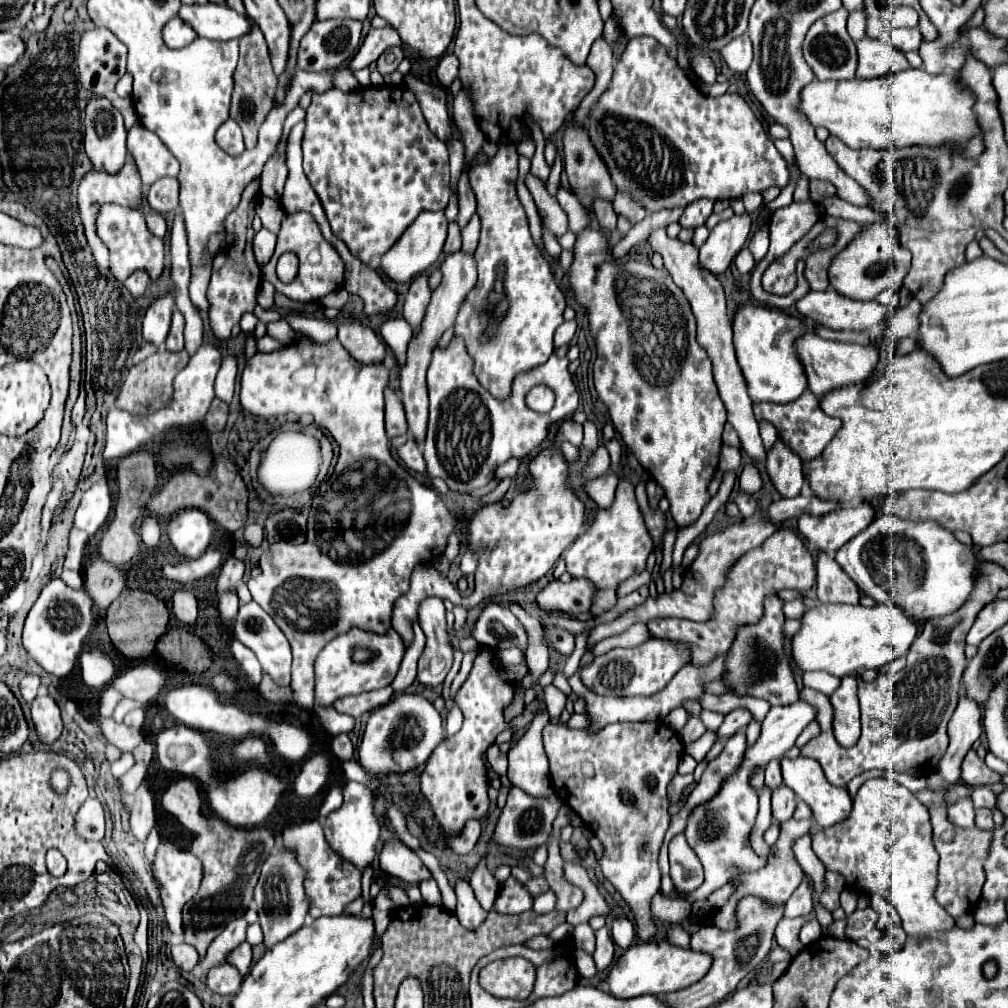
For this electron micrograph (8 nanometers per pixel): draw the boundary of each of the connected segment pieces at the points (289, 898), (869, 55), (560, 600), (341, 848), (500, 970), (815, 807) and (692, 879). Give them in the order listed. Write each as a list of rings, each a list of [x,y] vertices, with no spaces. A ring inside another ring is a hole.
[[[280,844],[274,846],[274,850],[270,852],[270,856],[262,866],[262,874],[254,890],[254,900],[258,904],[258,916],[260,916],[266,948],[272,948],[276,942],[282,942],[284,938],[288,938],[290,934],[294,934],[304,926],[306,914],[310,910],[310,900],[304,894],[304,878],[306,872],[298,864],[296,854]]]
[[[862,38],[856,42],[858,48],[858,70],[860,78],[878,78],[910,68],[908,60],[896,50],[888,38]]]
[[[574,578],[570,584],[552,582],[538,594],[538,604],[546,612],[568,612],[568,614],[584,614],[590,612],[594,604],[596,586],[588,582],[588,578]]]
[[[346,782],[344,786],[344,810],[334,810],[330,818],[324,818],[322,828],[326,834],[326,840],[330,842],[330,848],[342,856],[342,860],[352,862],[360,872],[364,872],[368,866],[372,866],[376,858],[376,844],[380,834],[380,822],[372,812],[372,800],[382,796],[382,792],[372,794],[366,790],[366,786],[358,782]]]
[[[506,958],[480,970],[480,986],[496,998],[524,1000],[534,986],[532,964],[524,958]]]
[[[798,756],[798,758],[782,758],[780,760],[782,764],[782,776],[784,776],[784,784],[800,798],[804,800],[812,814],[814,814],[814,820],[822,826],[822,828],[828,828],[844,818],[848,818],[850,810],[852,810],[852,798],[848,796],[846,788],[836,788],[832,786],[826,778],[824,778],[824,772],[820,768],[820,764],[812,758],[806,758],[806,756]]]
[[[677,835],[670,840],[670,876],[676,888],[684,892],[694,892],[704,882],[704,872],[694,850],[686,844],[685,835]]]

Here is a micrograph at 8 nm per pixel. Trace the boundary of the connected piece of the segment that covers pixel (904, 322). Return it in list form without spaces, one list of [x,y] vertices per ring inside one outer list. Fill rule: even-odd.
[[[914,298],[910,300],[908,306],[898,308],[892,318],[886,322],[886,336],[890,336],[892,340],[900,340],[906,336],[912,336],[916,332],[918,326],[918,314],[922,310],[922,304],[916,302]]]

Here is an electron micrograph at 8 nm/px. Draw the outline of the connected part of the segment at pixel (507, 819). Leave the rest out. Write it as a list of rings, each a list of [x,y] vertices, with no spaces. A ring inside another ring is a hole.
[[[510,788],[506,806],[502,808],[500,820],[496,824],[494,842],[502,844],[506,848],[514,848],[514,850],[528,850],[528,848],[536,848],[540,844],[546,844],[546,840],[550,836],[552,822],[554,822],[560,806],[562,806],[562,802],[558,800],[558,796],[532,798],[532,796],[524,794],[520,788]]]

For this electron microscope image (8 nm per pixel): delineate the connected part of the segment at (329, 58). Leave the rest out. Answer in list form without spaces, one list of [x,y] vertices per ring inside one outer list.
[[[324,20],[314,22],[310,32],[300,40],[298,48],[298,68],[306,72],[324,72],[324,70],[336,70],[342,64],[350,62],[350,58],[356,54],[362,34],[362,22],[360,20]]]

